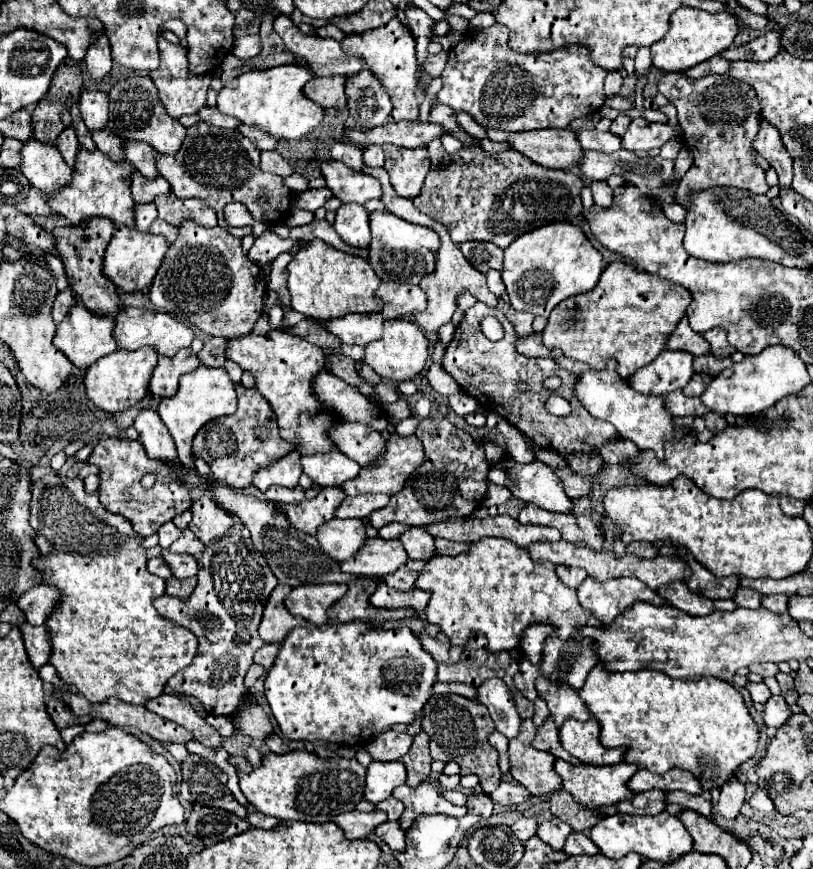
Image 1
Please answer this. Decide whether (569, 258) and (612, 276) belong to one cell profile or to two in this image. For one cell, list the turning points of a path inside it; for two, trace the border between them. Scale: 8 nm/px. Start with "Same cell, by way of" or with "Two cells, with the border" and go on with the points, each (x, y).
Two cells, with the border (548, 319), (552, 310), (562, 300), (576, 296), (576, 294), (589, 292), (592, 288), (595, 288), (602, 272), (605, 270), (605, 265)

